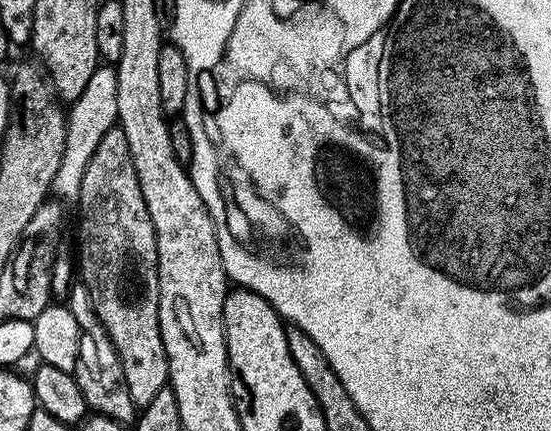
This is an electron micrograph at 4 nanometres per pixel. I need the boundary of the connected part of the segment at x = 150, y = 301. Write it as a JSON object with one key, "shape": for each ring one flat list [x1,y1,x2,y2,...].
{"shape":[[119,125,112,127,110,133,106,133,106,137,102,137,98,149,94,149,94,157,90,157,90,165,86,165,86,174,82,177,82,189,80,190,78,206,80,206,80,263,78,259,78,275,86,285,94,309,118,353,120,364,126,373,126,386,130,388,130,397,134,401,134,405,138,409,142,409,146,405,150,405,150,401,154,401,155,395,161,389,169,386,168,358,166,357,166,349,162,345,162,333,158,321,160,286,158,285,158,241,154,233,154,221,150,221,150,209,146,209,146,201,142,201,142,185,138,185,138,173,134,173,134,161,130,161,130,145,126,145,126,133,122,133]]}

